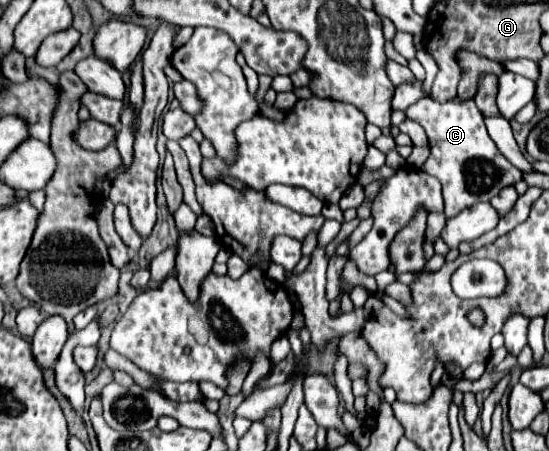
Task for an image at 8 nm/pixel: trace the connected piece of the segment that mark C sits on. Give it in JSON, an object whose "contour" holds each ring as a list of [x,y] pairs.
{"contour":[[[421,99],[407,109],[407,117],[417,121],[429,137],[431,155],[421,169],[439,177],[447,217],[454,217],[477,201],[489,201],[505,185],[515,185],[521,179],[521,171],[501,155],[497,145],[487,135],[483,115],[475,107],[475,101],[451,101],[441,105],[433,99]]]}

